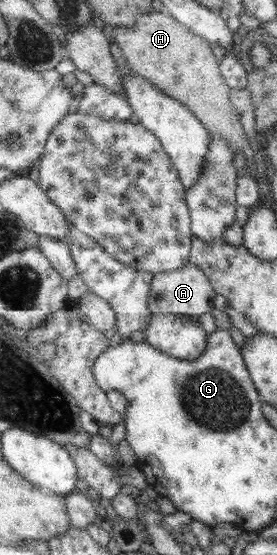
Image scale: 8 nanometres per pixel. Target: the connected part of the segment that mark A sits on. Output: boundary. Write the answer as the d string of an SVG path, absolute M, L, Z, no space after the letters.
M191 261L179 271L165 271L154 274L151 297L148 306L152 313L173 313L194 318L215 309L215 289L209 276Z

